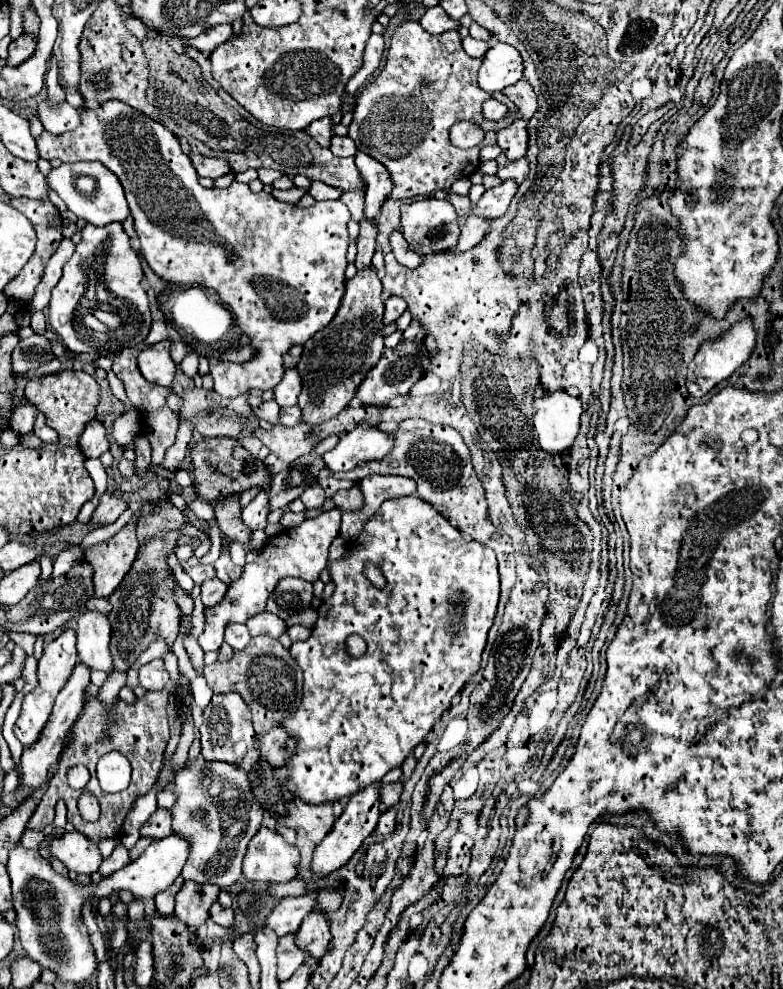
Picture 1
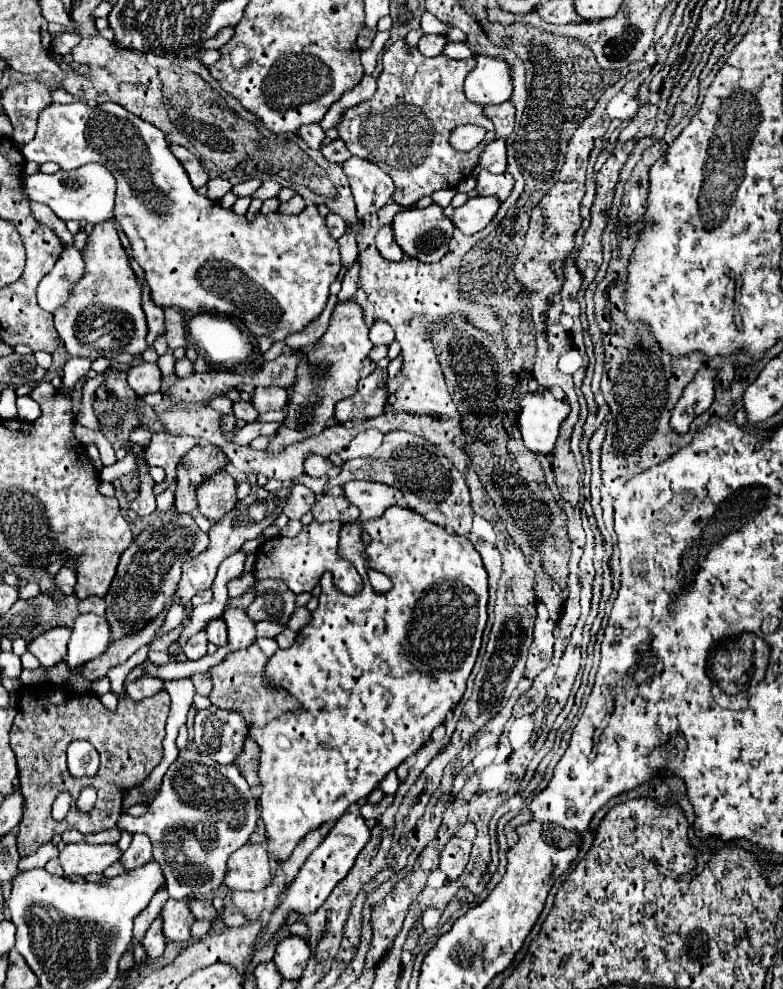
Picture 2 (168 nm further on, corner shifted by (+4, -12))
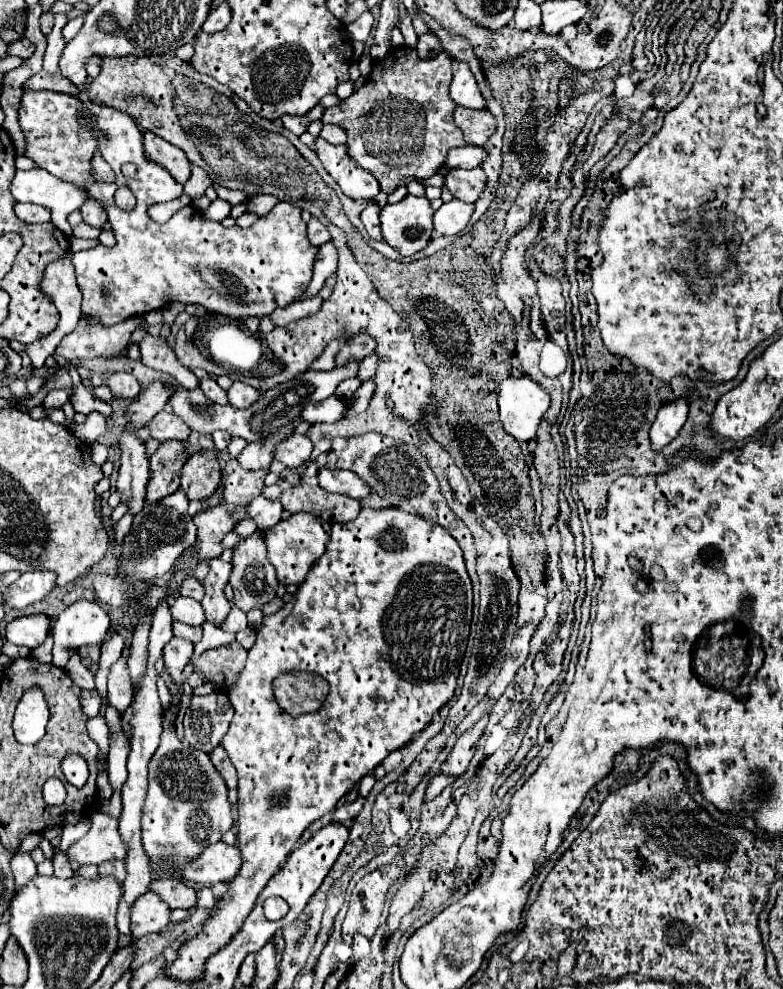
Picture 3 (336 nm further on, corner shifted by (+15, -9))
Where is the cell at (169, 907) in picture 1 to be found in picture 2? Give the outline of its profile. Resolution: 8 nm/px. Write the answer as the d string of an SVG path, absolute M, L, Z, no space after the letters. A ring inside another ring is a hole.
M156 918L156 920L152 922L152 926L146 930L146 936L144 936L144 940L142 940L142 946L144 946L144 950L146 950L146 960L152 962L152 960L156 960L158 956L162 956L164 944L166 944L166 940L164 940L164 936L162 936L162 920Z

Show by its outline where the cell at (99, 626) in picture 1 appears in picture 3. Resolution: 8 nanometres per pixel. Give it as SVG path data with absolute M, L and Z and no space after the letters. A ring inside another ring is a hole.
M79 599L67 607L53 623L53 665L65 669L73 649L83 645L97 645L105 639L111 625L107 611L95 603Z

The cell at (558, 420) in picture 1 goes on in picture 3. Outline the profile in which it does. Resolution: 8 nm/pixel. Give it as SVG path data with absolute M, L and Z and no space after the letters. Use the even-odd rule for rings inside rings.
M527 375L521 379L509 377L499 387L499 415L505 431L517 441L535 439L537 427L549 405L549 393Z

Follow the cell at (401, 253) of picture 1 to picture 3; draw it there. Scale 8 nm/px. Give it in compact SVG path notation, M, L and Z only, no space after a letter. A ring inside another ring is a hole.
M371 203L371 205L367 205L365 211L361 213L361 221L363 221L363 225L365 225L369 237L375 239L375 241L383 241L381 227L379 227L379 211L381 211L381 207L375 205L375 203Z

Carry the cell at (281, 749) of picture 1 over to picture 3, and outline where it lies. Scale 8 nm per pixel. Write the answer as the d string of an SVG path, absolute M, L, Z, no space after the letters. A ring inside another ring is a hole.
M219 745L219 747L215 747L215 751L211 753L211 759L213 759L213 765L221 771L227 787L229 787L229 789L235 789L235 787L237 787L237 771L235 771L235 767L233 767L227 751Z

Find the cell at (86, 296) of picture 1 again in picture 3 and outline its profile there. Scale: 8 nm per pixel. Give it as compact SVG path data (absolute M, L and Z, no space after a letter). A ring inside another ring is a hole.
M89 199L89 203L85 203L85 207L81 207L81 215L83 215L85 223L89 223L91 227L97 227L97 229L103 229L103 225L107 223L107 215L95 199Z

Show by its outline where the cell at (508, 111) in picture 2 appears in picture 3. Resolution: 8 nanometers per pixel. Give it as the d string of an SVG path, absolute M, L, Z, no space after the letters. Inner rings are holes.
M459 105L453 119L463 129L465 141L469 145L485 145L489 135L493 135L497 129L497 121L493 115L489 115L487 109L467 109Z

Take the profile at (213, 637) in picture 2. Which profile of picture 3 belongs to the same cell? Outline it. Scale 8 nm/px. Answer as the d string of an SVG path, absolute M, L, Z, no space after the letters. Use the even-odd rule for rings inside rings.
M181 595L177 597L175 605L171 607L171 615L175 621L181 621L191 627L203 627L203 623L207 621L205 613L201 609L201 603L195 599L189 599L189 597L181 597Z

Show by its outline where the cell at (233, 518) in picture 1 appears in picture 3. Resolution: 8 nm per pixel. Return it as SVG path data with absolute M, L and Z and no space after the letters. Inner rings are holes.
M199 451L191 455L181 469L181 489L191 501L205 501L217 493L221 485L221 465L217 463L215 451Z

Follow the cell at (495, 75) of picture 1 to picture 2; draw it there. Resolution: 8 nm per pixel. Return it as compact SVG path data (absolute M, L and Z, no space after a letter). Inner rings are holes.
M476 56L476 68L466 76L464 92L474 104L502 104L512 96L510 66L504 60Z

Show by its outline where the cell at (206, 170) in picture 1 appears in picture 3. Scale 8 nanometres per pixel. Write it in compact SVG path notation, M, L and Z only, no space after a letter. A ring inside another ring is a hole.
M145 133L145 153L151 161L163 165L173 175L173 179L179 181L181 185L185 185L189 181L191 163L179 147L173 147L171 143L163 141L161 137L157 137L153 133Z

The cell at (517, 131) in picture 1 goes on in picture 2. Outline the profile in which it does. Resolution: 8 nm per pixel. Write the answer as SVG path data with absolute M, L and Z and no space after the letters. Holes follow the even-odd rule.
M496 138L480 154L480 168L486 168L492 174L504 174L506 170L506 140Z

